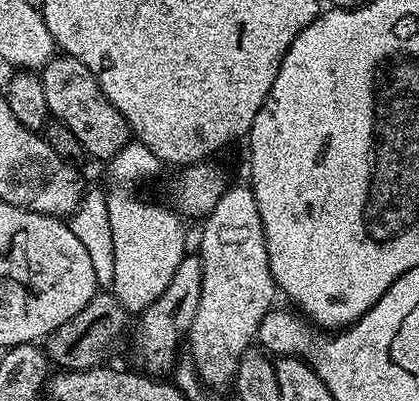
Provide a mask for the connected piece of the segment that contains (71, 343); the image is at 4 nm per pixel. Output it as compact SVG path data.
M97 292L97 295L88 300L87 306L82 307L79 313L72 315L70 321L64 322L58 329L49 332L44 340L45 354L49 362L61 370L84 370L99 366L105 360L103 358L106 353L123 333L126 327L126 318L128 318L127 311L117 302L111 292Z

